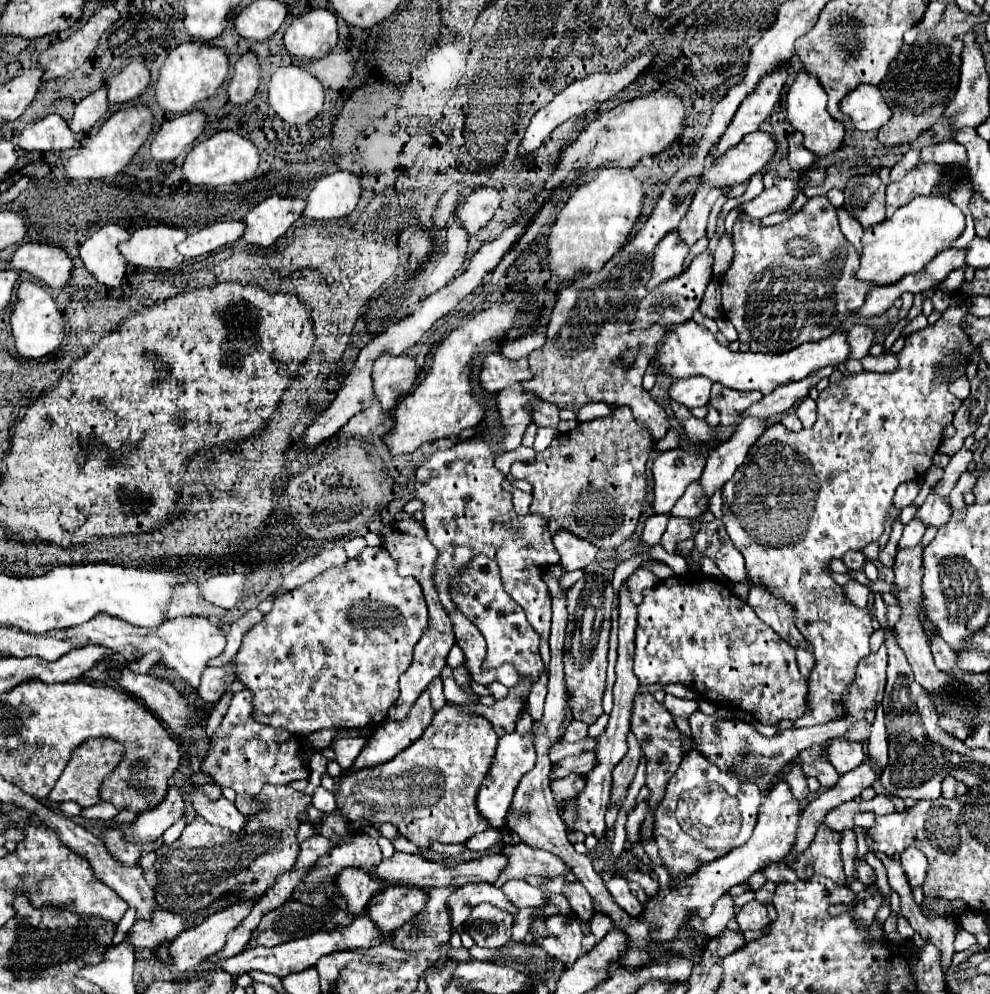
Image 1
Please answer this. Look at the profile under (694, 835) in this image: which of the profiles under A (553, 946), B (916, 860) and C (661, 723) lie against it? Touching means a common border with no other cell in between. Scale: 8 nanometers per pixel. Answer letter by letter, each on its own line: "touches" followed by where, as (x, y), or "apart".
A: apart
B: apart
C: touches (667, 782)

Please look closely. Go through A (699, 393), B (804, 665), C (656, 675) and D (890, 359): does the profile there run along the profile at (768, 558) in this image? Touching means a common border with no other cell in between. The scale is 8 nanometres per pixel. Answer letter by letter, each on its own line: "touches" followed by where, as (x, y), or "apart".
A: apart
B: touches (815, 661)
C: touches (806, 702)
D: touches (885, 372)

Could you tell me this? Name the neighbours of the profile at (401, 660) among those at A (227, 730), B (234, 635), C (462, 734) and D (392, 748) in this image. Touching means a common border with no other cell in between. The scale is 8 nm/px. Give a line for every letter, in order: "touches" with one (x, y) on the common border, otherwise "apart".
A: touches (267, 723)
B: touches (246, 634)
C: apart
D: touches (380, 724)

